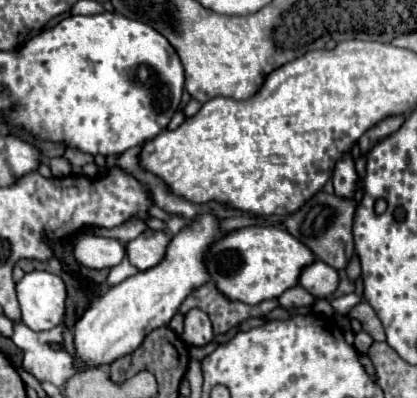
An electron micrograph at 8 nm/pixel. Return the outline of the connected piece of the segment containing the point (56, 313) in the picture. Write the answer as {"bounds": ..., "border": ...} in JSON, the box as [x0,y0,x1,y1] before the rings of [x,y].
{"bounds":[16,272,66,330],"border":[[[28,272],[16,284],[22,322],[32,330],[50,330],[62,324],[66,288],[60,276],[50,272]]]}

